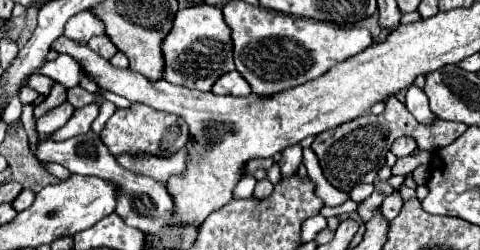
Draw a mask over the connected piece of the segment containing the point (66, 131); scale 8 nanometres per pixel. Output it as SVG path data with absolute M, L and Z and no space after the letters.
M88 104L84 108L78 108L74 110L72 118L66 122L66 126L62 126L58 132L52 134L54 140L64 140L64 138L72 138L72 136L78 136L78 134L84 134L90 130L92 122L96 120L98 116L98 110L100 106L98 104Z

